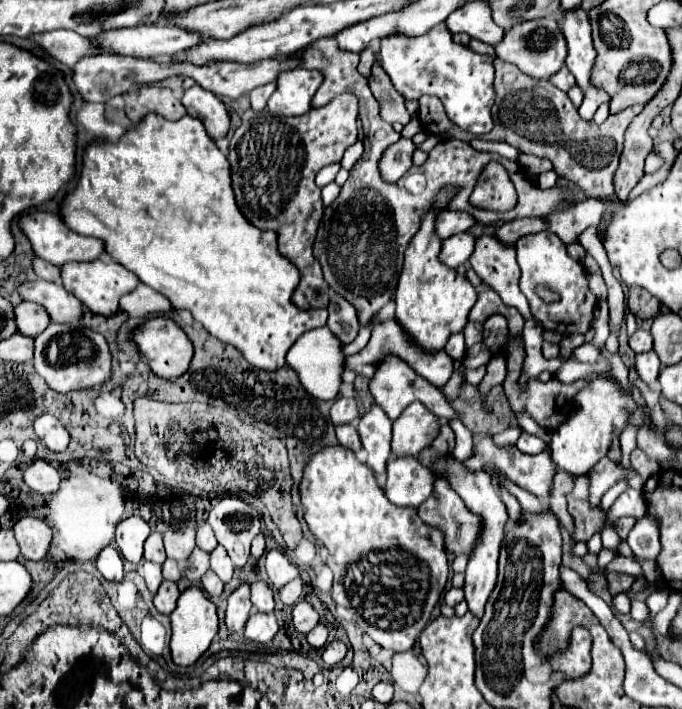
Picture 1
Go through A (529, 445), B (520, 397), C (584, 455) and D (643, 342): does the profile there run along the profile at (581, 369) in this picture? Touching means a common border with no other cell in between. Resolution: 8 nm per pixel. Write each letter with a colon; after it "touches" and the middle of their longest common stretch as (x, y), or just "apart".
A: apart
B: touches (570, 382)
C: touches (596, 374)
D: apart

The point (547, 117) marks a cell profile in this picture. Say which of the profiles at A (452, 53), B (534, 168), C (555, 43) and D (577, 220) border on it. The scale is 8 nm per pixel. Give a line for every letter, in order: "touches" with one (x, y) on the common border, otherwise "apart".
A: touches (492, 84)
B: touches (540, 157)
C: touches (518, 67)
D: touches (601, 197)

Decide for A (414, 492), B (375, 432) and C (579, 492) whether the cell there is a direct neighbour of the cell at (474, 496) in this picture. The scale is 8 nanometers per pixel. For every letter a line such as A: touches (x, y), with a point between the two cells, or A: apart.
A: touches (433, 473)
B: apart
C: apart

